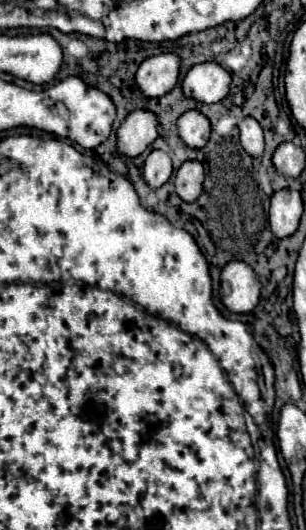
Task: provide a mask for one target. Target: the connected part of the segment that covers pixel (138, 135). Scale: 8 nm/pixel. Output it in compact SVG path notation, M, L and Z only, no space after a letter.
M153 111L129 113L117 131L117 151L129 157L137 157L159 137L157 127L159 119Z

